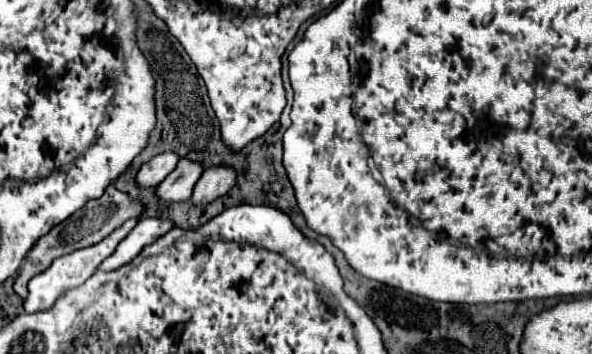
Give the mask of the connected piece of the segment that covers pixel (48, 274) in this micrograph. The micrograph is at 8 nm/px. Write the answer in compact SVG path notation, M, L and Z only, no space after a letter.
M132 218L132 220L124 222L120 228L116 228L116 230L114 230L108 238L104 238L102 242L98 242L98 244L94 244L94 246L90 246L90 248L82 248L82 250L78 250L78 252L72 252L72 254L68 254L68 256L62 256L60 260L54 260L48 270L44 270L42 274L38 274L38 276L34 276L34 278L30 280L30 286L28 286L28 288L30 288L30 296L24 300L24 310L26 310L28 314L44 312L44 310L52 308L52 304L54 304L64 292L68 292L68 290L72 290L72 288L84 284L84 282L96 272L96 268L100 266L100 262L114 252L114 248L118 246L118 242L120 242L122 238L126 238L126 234L136 226L136 222L138 222L138 218Z

